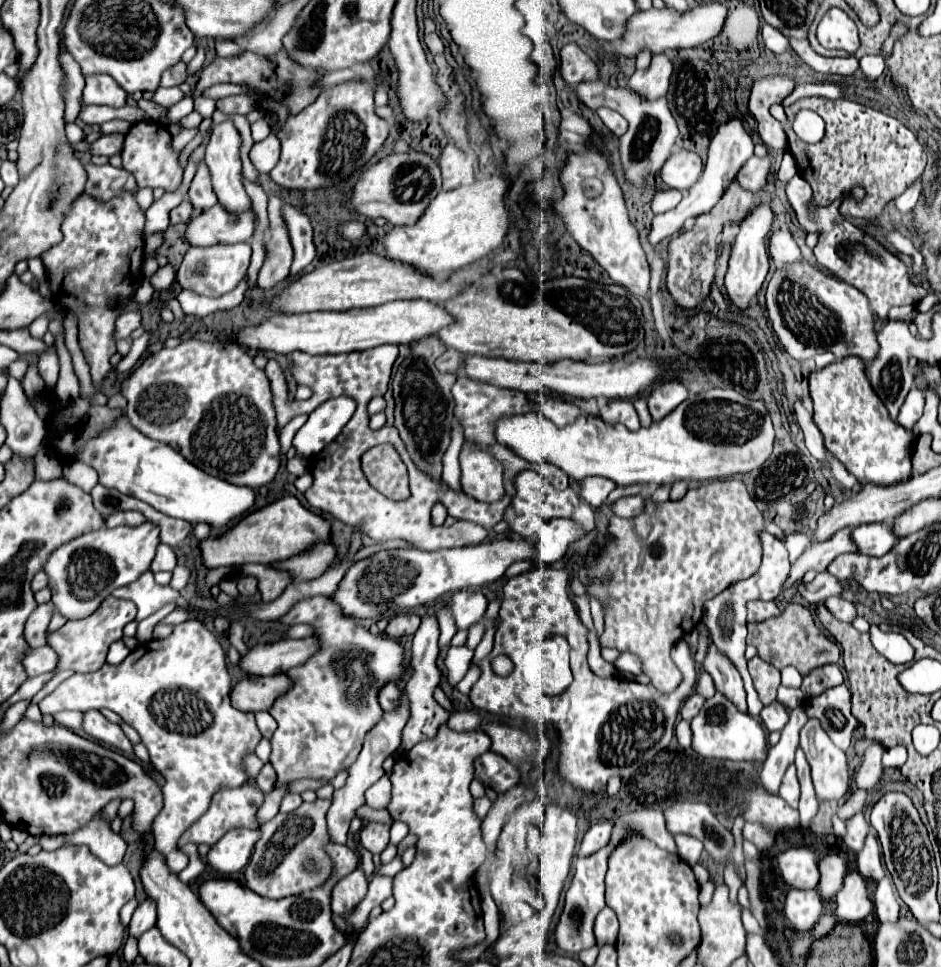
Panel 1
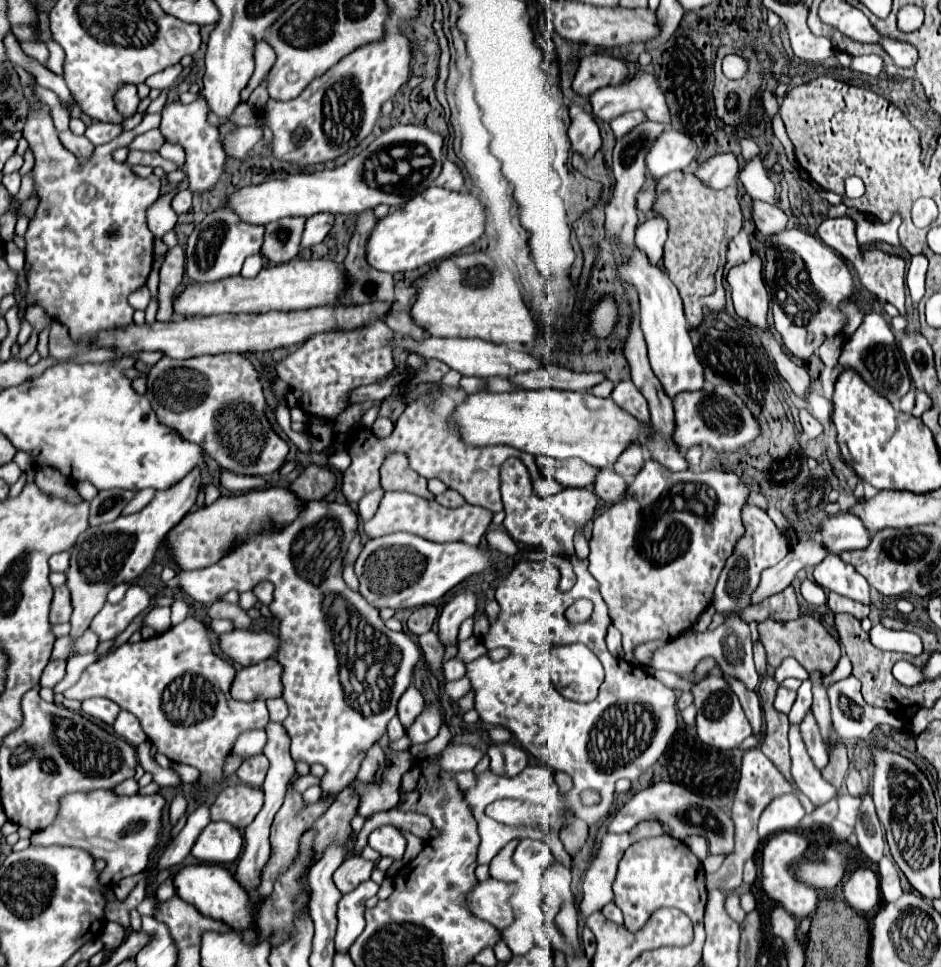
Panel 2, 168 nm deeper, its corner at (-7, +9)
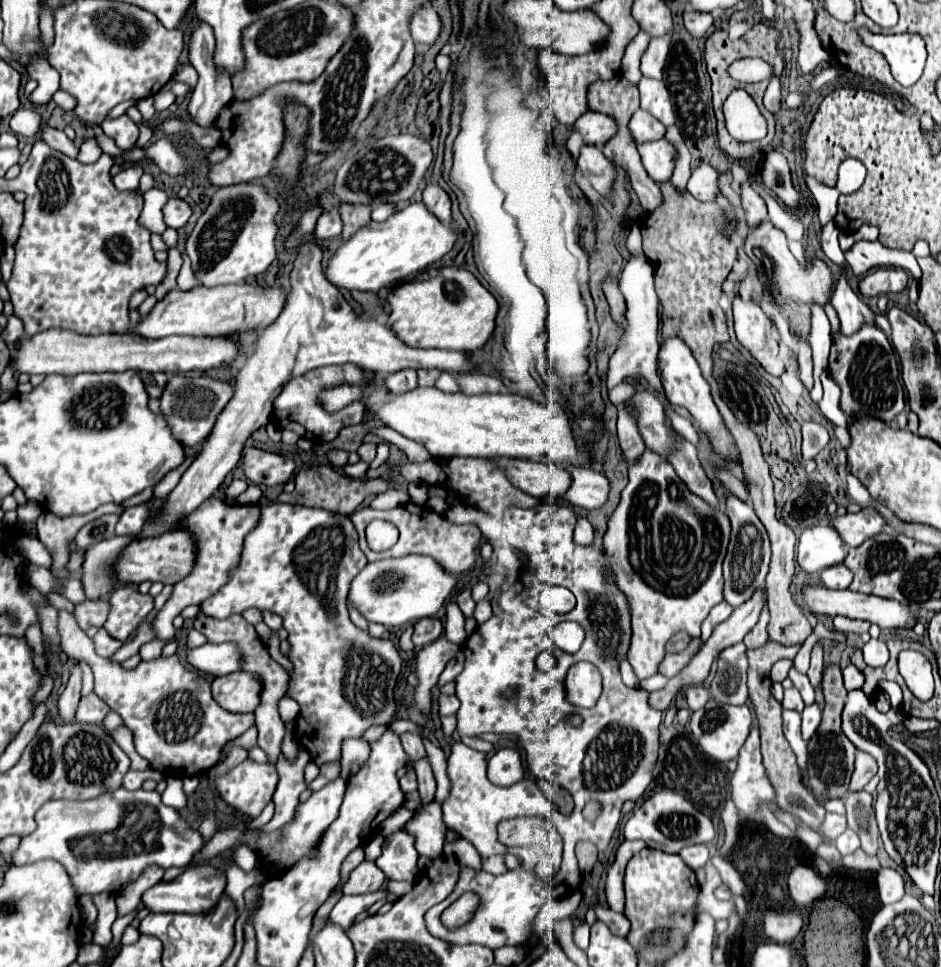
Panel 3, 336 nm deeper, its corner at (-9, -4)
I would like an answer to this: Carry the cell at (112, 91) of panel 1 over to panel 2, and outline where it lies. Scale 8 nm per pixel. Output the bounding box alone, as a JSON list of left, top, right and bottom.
[114,85,140,117]

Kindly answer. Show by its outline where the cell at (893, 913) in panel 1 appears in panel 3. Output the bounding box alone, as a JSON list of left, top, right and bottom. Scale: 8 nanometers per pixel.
[876,868,904,904]

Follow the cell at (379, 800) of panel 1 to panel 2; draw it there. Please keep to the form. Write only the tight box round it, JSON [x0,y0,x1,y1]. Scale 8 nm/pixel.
[354,811,432,855]

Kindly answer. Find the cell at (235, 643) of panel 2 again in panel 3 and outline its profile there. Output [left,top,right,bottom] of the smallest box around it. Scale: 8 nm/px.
[186,642,240,676]

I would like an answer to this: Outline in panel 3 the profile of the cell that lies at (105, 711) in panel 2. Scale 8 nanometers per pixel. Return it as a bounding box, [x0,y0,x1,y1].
[76,692,108,722]

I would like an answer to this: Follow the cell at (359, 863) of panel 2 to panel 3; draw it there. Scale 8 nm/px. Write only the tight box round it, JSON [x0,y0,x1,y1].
[342,860,386,894]

